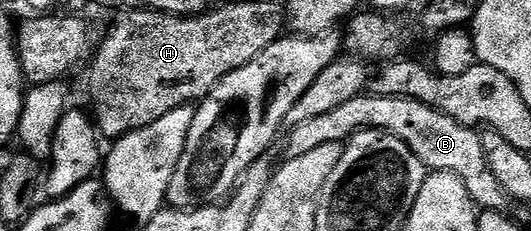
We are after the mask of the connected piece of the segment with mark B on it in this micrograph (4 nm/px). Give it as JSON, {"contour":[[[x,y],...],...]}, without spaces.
{"contour":[[[364,94],[349,98],[349,102],[341,102],[341,106],[328,110],[326,114],[309,118],[309,122],[301,122],[301,126],[290,129],[286,133],[287,145],[282,155],[288,160],[302,158],[304,154],[317,150],[317,146],[325,146],[325,142],[343,144],[365,128],[393,134],[405,142],[405,146],[409,146],[409,150],[413,150],[413,154],[417,154],[417,158],[421,158],[421,162],[431,172],[452,172],[454,176],[459,176],[465,190],[469,190],[471,201],[480,209],[498,212],[508,207],[507,193],[497,182],[493,170],[489,170],[487,152],[481,146],[480,133],[449,118],[449,114],[438,112],[425,102],[417,102],[408,96]]]}

